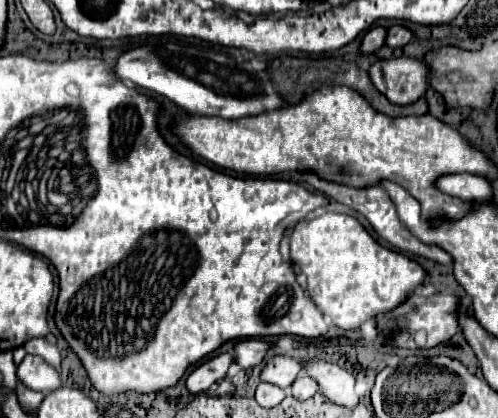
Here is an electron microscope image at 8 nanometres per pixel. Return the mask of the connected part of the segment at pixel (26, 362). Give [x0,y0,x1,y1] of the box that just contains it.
[18,356,60,392]

